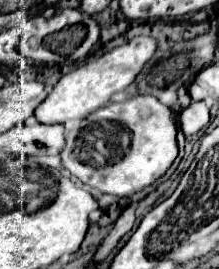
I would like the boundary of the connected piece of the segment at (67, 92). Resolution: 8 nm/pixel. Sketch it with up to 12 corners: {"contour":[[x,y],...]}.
{"contour":[[135,37],[63,75],[35,109],[43,125],[85,119],[155,53]]}

